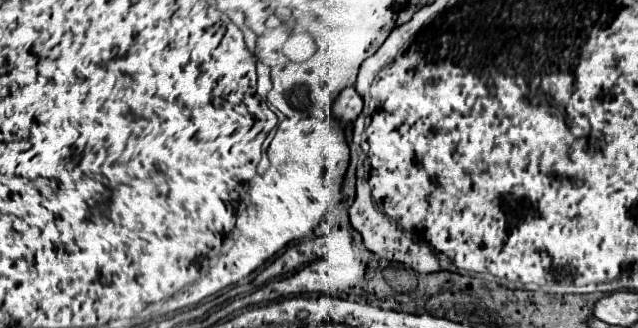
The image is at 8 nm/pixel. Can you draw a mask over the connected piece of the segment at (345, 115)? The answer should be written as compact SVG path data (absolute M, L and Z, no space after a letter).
M345 88L333 102L333 116L341 124L353 122L361 114L361 110L363 110L363 100L355 92L355 88Z

